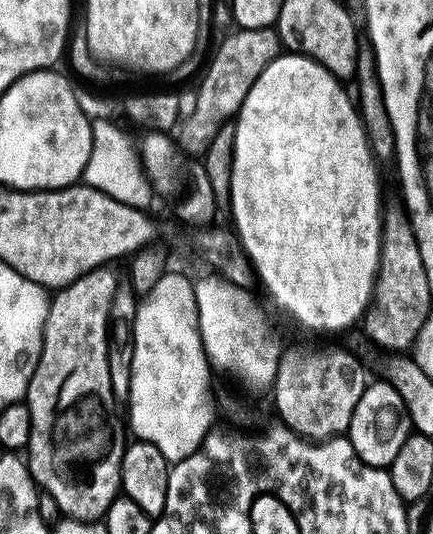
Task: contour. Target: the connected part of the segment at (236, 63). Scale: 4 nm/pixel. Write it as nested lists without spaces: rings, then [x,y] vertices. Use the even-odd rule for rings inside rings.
[[[273,27],[246,30],[238,28],[232,32],[234,33],[228,35],[219,47],[215,47],[196,92],[192,112],[190,116],[183,115],[179,121],[176,142],[182,152],[184,150],[188,154],[203,155],[212,136],[237,115],[260,72],[281,53],[282,45]]]

